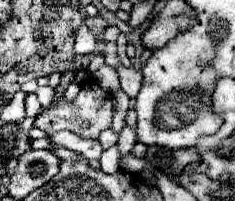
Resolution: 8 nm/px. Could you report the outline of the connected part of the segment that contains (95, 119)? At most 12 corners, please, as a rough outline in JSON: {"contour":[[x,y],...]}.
{"contour":[[85,82],[73,104],[61,102],[35,120],[49,138],[69,130],[97,138],[111,128],[113,102]]}

